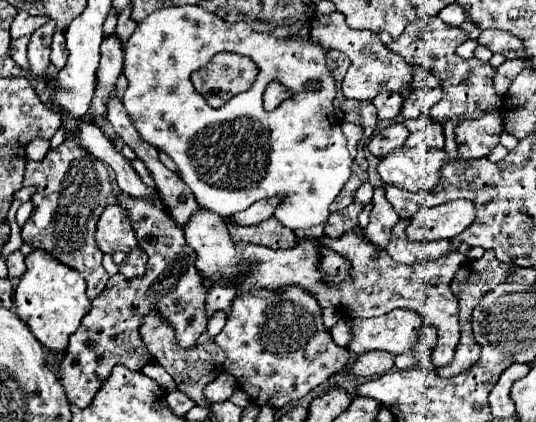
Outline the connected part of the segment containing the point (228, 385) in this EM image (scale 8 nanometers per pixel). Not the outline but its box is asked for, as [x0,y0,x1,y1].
[204,374,236,404]

